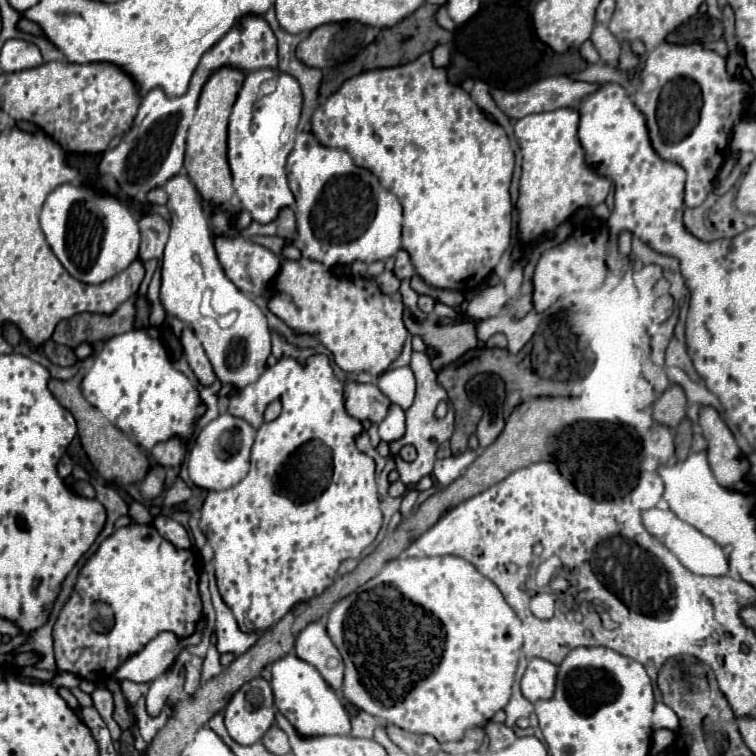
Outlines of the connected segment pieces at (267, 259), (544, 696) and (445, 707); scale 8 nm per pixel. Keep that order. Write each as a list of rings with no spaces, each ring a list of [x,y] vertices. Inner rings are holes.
[[[235,234],[235,236],[215,236],[213,238],[213,244],[215,244],[215,250],[217,250],[217,258],[219,258],[219,264],[223,268],[223,272],[227,274],[227,278],[245,294],[263,294],[263,296],[269,296],[269,284],[271,280],[277,276],[279,272],[279,256],[273,254],[271,250],[259,246],[259,244],[253,244],[249,242],[247,238]]]
[[[533,658],[527,664],[525,676],[521,680],[523,696],[531,702],[549,700],[549,696],[553,696],[555,676],[557,676],[557,666],[555,664],[547,662],[543,658]]]
[[[459,556],[395,558],[395,560],[387,562],[385,568],[373,578],[373,584],[365,584],[365,588],[371,592],[361,592],[363,590],[363,586],[361,586],[359,590],[349,594],[349,598],[343,598],[339,604],[335,604],[335,608],[329,612],[329,622],[327,622],[327,634],[331,636],[333,644],[337,646],[337,650],[341,652],[341,656],[345,660],[345,682],[343,682],[341,694],[347,702],[355,704],[359,710],[363,710],[371,716],[385,720],[387,724],[399,726],[407,732],[429,734],[441,744],[463,740],[467,730],[489,722],[495,716],[495,712],[503,710],[509,704],[511,688],[515,682],[515,670],[519,664],[519,652],[523,646],[521,620],[513,612],[513,608],[509,608],[509,604],[505,602],[499,588],[489,578],[485,578],[481,572],[477,572],[477,568],[473,568],[473,564],[469,564],[467,560],[461,560]]]

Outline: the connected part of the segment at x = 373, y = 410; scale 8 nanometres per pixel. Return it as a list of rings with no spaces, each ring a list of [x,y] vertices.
[[[349,382],[345,384],[345,408],[357,420],[369,420],[379,424],[389,414],[391,402],[377,384]]]

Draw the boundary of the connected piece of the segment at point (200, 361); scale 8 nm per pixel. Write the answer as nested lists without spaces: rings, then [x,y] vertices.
[[[185,328],[181,332],[181,346],[183,346],[185,358],[187,358],[189,366],[191,366],[191,370],[195,372],[197,380],[201,384],[205,384],[205,386],[211,384],[215,380],[211,364],[209,364],[209,360],[205,356],[205,350],[199,346],[199,340],[197,340],[197,336],[195,336],[195,332],[191,328]]]

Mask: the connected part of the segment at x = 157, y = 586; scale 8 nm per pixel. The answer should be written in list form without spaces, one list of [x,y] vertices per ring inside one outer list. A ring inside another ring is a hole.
[[[129,524],[125,528],[115,530],[107,540],[103,540],[97,552],[87,560],[87,564],[79,572],[75,590],[69,602],[63,606],[53,630],[57,668],[63,672],[75,674],[81,680],[89,680],[95,684],[105,682],[115,674],[119,664],[123,664],[129,656],[141,652],[141,648],[145,648],[145,644],[153,636],[161,632],[173,632],[179,638],[189,638],[203,616],[201,612],[203,612],[203,606],[201,606],[201,594],[199,594],[197,560],[191,554],[191,550],[175,548],[169,540],[161,538],[151,524]],[[97,602],[105,602],[111,610],[109,618],[113,618],[111,622],[113,628],[105,626],[103,632],[91,626],[91,614]]]

